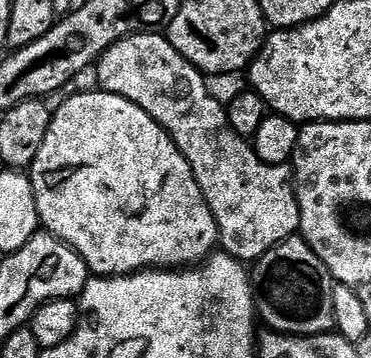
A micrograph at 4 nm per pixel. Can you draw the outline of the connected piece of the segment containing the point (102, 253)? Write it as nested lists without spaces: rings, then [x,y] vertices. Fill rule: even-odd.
[[[94,89],[94,94],[73,94],[61,107],[52,111],[46,138],[31,165],[35,204],[41,217],[41,226],[53,234],[60,242],[65,242],[85,261],[90,275],[102,278],[119,278],[126,274],[144,272],[150,268],[193,268],[206,261],[218,249],[219,235],[217,221],[193,175],[191,164],[179,152],[179,148],[169,138],[169,134],[158,122],[151,120],[143,108],[123,96],[106,94]]]

